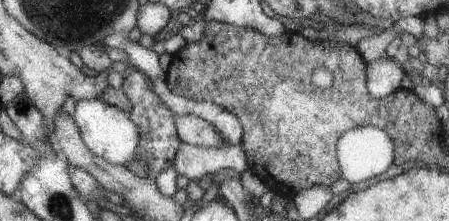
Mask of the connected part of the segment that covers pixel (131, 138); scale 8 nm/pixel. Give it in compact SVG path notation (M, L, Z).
M100 98L80 99L76 103L74 116L76 126L79 128L82 140L89 151L98 155L101 159L112 163L112 165L122 165L127 167L138 160L138 150L140 149L140 129L136 123L130 119L130 115Z

